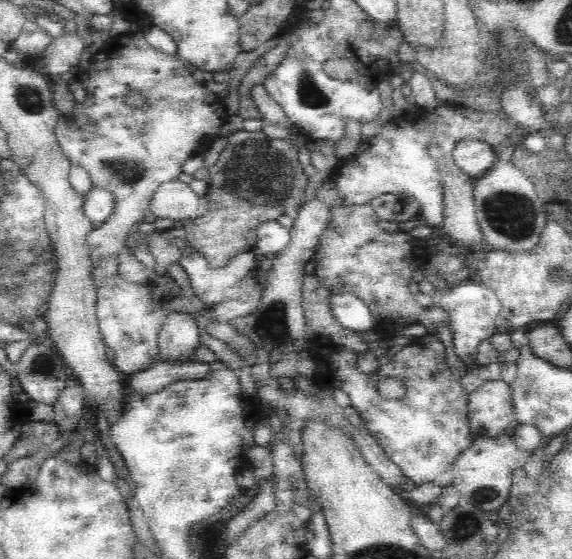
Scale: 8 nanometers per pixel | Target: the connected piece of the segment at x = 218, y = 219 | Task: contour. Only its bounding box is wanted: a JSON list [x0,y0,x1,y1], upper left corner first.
[184,130,308,270]

